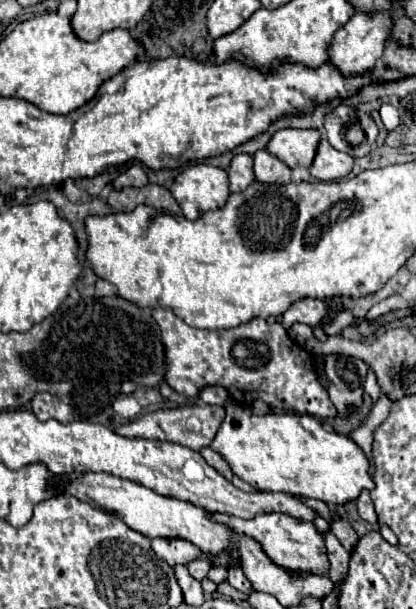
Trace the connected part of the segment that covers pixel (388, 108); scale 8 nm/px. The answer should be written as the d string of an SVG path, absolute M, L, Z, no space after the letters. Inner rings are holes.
M382 103L378 113L380 113L382 123L386 125L386 129L388 129L388 131L392 131L392 129L398 125L398 111L396 111L396 107L392 107L390 103Z

